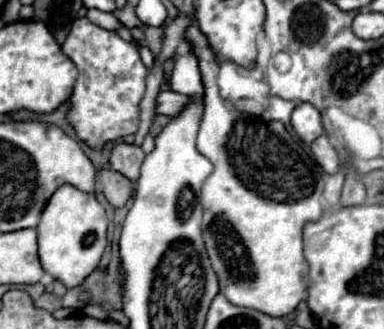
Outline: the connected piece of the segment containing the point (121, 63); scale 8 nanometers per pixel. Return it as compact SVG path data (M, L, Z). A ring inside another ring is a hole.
M77 18L63 44L63 52L73 60L73 64L79 70L79 78L75 82L73 96L71 96L71 110L67 116L77 136L91 148L103 148L103 144L107 142L113 142L127 134L135 134L139 128L139 102L145 94L145 78L149 72L141 62L137 46L119 38L117 32L109 32L93 24L89 18Z

